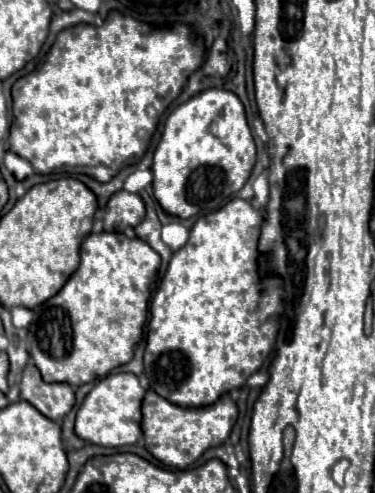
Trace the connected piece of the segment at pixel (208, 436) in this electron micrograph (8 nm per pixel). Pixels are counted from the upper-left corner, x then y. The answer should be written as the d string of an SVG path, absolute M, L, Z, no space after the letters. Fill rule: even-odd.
M148 390L142 400L142 434L146 450L160 460L164 466L184 470L194 464L208 448L224 444L236 418L238 408L230 396L222 396L216 404L206 408L180 408L166 398L158 396L154 390Z

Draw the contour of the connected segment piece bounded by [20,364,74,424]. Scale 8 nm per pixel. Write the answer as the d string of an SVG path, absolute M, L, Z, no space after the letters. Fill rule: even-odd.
M28 364L22 372L20 398L30 402L38 412L42 412L46 418L50 418L58 424L74 406L72 388L68 384L44 382L34 364Z

